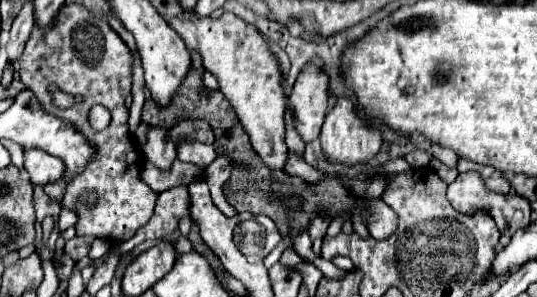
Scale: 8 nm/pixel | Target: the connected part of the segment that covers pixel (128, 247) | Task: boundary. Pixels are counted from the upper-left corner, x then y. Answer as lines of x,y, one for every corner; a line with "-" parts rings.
175,186
171,190
161,192
155,214
149,224
145,224
145,228
139,228
137,236
133,236
133,240
123,242
117,252
127,254
145,240
163,240
165,236
173,234
179,228
181,218
189,218
191,214
189,200
191,194
187,194
187,186

